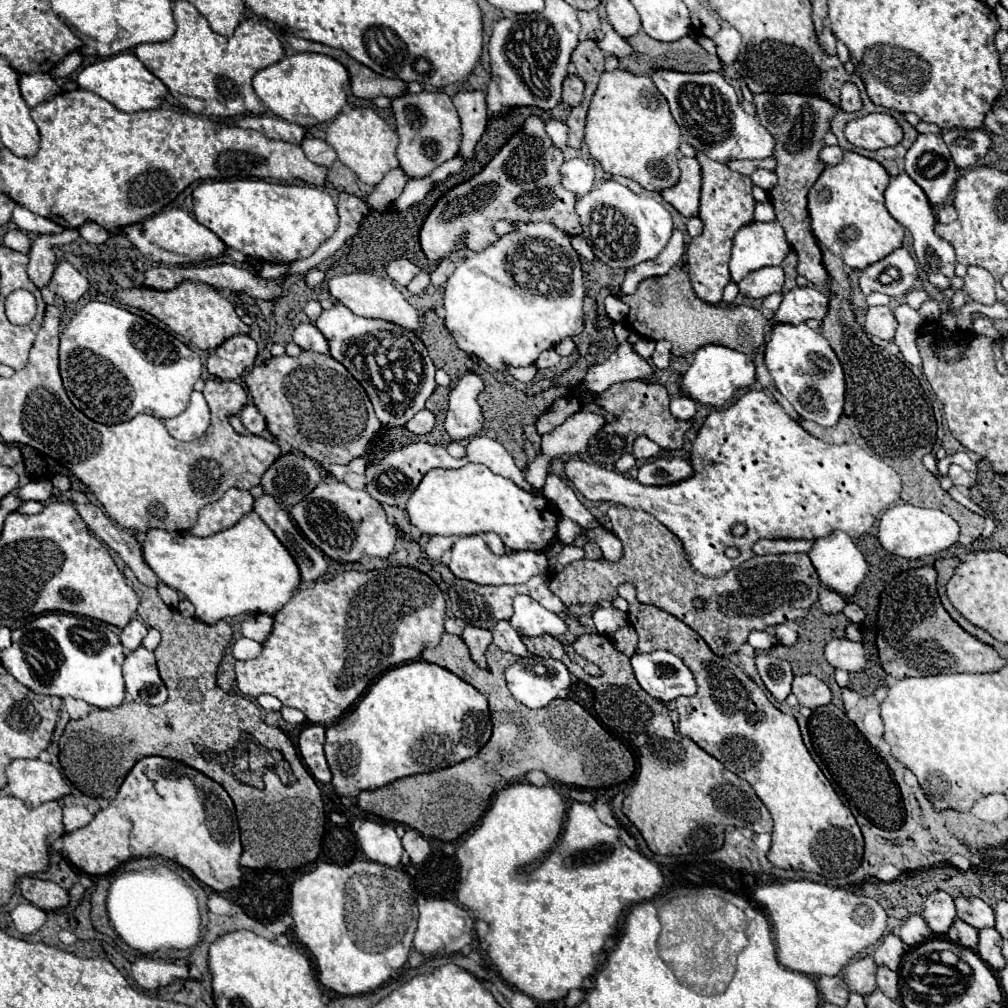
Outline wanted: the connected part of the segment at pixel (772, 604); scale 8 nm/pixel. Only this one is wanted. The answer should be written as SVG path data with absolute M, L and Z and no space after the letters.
M610 506L608 518L612 532L624 544L624 556L616 564L604 558L582 558L568 564L562 572L552 574L550 590L566 608L576 604L600 604L604 600L614 602L618 598L618 586L632 582L640 602L658 606L680 618L704 638L714 654L730 658L748 640L752 630L798 622L818 600L820 578L806 554L754 556L722 576L708 578L692 568L682 540L652 514L626 506Z

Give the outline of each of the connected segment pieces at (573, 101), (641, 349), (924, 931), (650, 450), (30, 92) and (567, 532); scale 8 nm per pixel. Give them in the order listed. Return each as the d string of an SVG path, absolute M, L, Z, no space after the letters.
M578 74L568 76L562 84L562 102L566 102L568 106L576 106L580 104L582 94L584 94L584 82L578 78Z
M640 338L636 344L634 344L634 350L644 358L644 360L648 360L650 356L654 353L655 344L653 340L648 340L648 338Z
M914 914L896 930L896 936L900 936L908 946L918 946L932 938L932 930L928 928L922 916Z
M644 436L636 438L636 442L634 442L634 456L638 460L650 460L650 458L656 458L658 454L660 454L660 446L658 444L654 444L652 440L648 440Z
M22 74L20 76L20 90L22 90L22 98L26 100L26 104L30 108L54 98L56 94L62 92L62 88L52 80L50 74Z
M560 515L560 520L558 520L558 538L560 538L564 544L572 544L574 538L576 538L578 534L584 534L584 532L586 532L586 530L583 530L571 519Z

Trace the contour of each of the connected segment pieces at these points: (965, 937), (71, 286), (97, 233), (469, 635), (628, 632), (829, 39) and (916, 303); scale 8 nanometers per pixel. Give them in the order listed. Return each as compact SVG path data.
M956 920L950 930L948 930L948 938L964 948L970 948L970 950L976 950L976 944L978 944L978 930L972 928L970 924L962 922L962 920Z
M60 262L48 288L64 302L78 302L88 292L88 280L70 262Z
M82 224L80 236L90 244L104 244L108 240L108 232L104 232L104 228L100 228L98 224Z
M466 626L462 632L462 640L466 642L472 660L476 666L480 666L482 670L488 670L488 662L486 662L486 650L492 642L492 634L488 630L482 628L474 628L474 626Z
M628 624L628 626L622 626L620 630L616 630L616 634L612 636L612 644L618 652L626 654L628 658L636 654L638 650L638 636L636 636L636 630Z
M824 28L822 34L818 36L818 40L820 40L820 46L822 46L828 54L836 54L836 36L832 34L830 28Z
M910 290L908 294L906 294L906 304L910 306L910 308L914 308L914 310L918 310L924 302L928 302L930 300L930 296L928 296L928 292L924 292L924 290Z

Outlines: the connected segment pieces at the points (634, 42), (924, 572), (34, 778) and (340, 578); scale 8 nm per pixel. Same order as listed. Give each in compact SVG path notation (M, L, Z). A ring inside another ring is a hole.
M638 32L636 36L628 38L630 46L634 48L634 54L630 58L622 58L620 66L626 68L628 72L634 74L652 74L652 68L668 68L668 70L678 70L678 72L722 72L722 60L716 54L706 52L692 36L684 36L684 40L676 42L658 42L652 40L648 34Z
M922 566L898 574L880 594L878 608L878 654L882 668L894 678L930 676L952 672L996 672L1006 660L998 652L964 632L944 610L936 592L934 566Z
M38 758L14 760L6 768L6 776L12 796L20 798L32 808L70 794L70 786L64 776L52 764L46 764Z
M414 568L340 572L332 580L318 580L312 588L298 590L274 616L274 630L262 644L262 654L254 660L236 662L238 688L250 698L272 694L284 706L302 710L310 722L332 726L386 670L418 660L426 648L436 648L444 634L444 616L444 594L426 574Z

